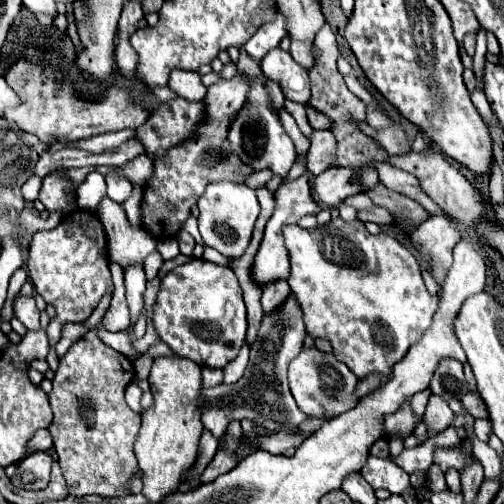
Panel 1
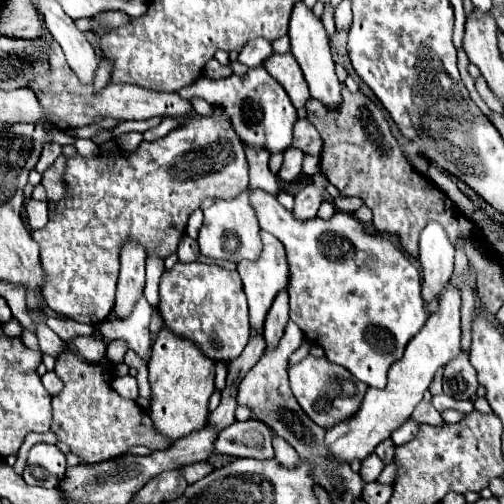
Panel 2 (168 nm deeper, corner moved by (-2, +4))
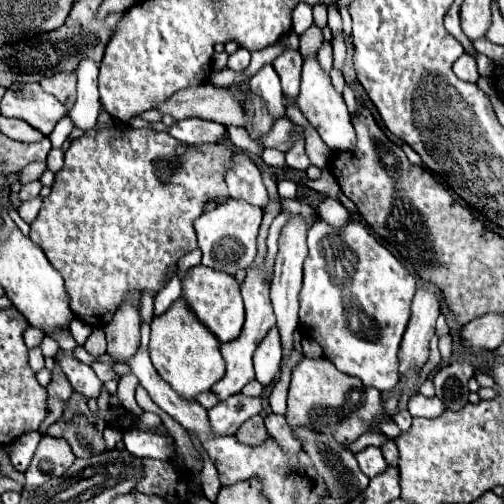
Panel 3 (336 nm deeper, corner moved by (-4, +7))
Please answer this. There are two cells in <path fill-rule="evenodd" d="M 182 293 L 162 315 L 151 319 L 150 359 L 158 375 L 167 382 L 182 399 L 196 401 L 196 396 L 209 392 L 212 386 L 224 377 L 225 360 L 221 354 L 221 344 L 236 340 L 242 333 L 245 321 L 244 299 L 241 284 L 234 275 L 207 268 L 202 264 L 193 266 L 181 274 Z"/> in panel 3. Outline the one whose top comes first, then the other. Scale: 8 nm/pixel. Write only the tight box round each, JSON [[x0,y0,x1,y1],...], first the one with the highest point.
[[181,264,245,343],[147,297,225,401]]

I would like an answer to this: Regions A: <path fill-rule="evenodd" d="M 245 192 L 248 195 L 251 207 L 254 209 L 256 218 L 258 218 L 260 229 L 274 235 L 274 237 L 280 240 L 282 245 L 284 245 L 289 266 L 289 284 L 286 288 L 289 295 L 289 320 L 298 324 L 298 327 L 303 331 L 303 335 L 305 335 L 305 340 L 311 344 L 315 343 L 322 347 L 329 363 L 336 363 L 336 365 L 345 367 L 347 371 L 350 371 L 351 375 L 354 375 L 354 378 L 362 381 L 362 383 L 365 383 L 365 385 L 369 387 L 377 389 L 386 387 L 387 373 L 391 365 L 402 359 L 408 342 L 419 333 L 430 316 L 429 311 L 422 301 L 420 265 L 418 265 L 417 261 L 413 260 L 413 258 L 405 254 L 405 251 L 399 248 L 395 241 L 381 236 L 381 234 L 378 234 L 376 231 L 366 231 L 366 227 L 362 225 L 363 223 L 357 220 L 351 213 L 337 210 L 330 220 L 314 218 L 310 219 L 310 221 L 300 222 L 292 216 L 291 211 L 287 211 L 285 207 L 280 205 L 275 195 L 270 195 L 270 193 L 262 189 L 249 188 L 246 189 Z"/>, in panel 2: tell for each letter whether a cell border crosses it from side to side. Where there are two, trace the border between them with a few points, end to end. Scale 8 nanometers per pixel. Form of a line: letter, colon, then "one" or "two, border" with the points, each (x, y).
A: one

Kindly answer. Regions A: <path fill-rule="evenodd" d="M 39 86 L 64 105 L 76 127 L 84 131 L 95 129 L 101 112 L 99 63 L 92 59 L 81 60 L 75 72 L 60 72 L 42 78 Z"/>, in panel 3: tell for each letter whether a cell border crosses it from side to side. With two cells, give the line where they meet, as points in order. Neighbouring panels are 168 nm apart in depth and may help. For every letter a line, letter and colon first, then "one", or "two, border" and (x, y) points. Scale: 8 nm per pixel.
A: two, border (75, 72), (76, 97), (72, 106), (67, 111)

